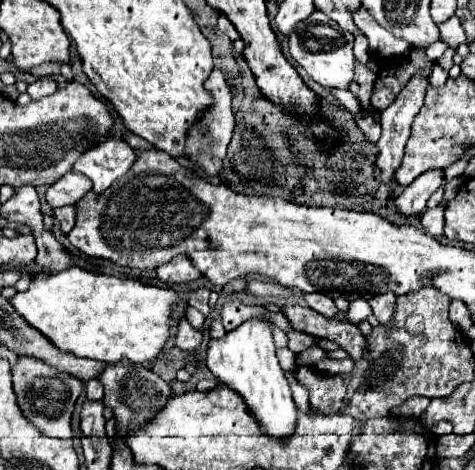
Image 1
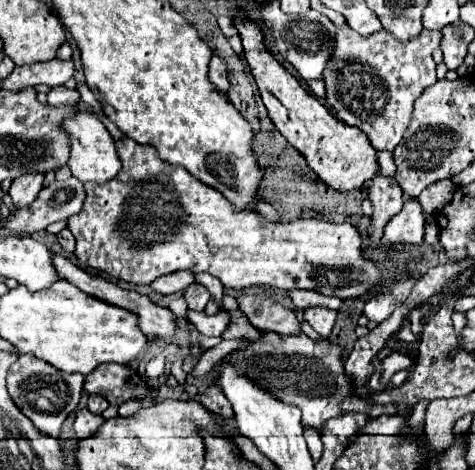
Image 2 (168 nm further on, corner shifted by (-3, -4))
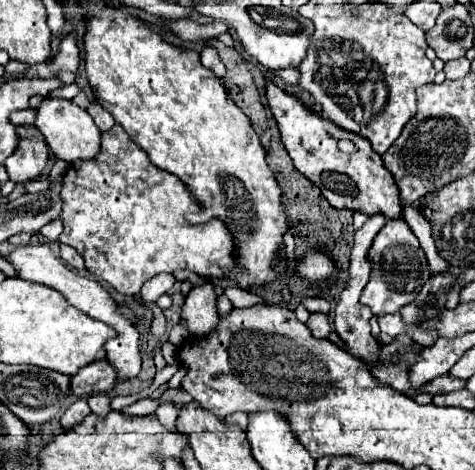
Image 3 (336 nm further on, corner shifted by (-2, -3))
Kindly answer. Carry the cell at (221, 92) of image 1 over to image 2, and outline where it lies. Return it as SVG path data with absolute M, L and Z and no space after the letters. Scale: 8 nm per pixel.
M212 57L212 61L210 61L210 73L208 73L208 77L210 77L210 81L212 81L212 85L220 91L220 93L228 93L228 71L226 71L226 63L220 59L220 57Z

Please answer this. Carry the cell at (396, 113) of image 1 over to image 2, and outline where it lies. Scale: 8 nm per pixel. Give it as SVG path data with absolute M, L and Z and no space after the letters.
M378 173L372 181L370 181L370 201L374 205L374 215L372 215L372 231L370 231L370 241L368 247L376 249L380 245L380 237L384 231L384 223L388 223L388 219L392 215L396 215L402 205L404 205L404 191L400 187L400 183L396 181L396 177L386 177L382 173Z

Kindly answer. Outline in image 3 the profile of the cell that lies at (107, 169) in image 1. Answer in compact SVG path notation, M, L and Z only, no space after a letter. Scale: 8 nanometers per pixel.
M43 98L43 102L37 108L37 118L35 126L39 126L39 132L43 134L47 146L53 150L53 154L59 160L65 162L75 162L75 160L87 160L95 158L99 154L99 142L101 142L101 132L95 126L93 118L87 114L87 110L75 106L71 100L65 98Z

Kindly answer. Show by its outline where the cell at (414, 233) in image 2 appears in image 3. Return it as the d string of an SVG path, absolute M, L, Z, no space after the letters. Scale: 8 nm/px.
M403 218L397 220L387 220L383 230L375 236L367 258L371 262L371 278L367 286L363 288L361 302L373 310L375 316L379 314L391 314L407 306L409 302L415 300L415 296L421 292L425 282L431 276L427 256L419 246L419 240L407 226Z

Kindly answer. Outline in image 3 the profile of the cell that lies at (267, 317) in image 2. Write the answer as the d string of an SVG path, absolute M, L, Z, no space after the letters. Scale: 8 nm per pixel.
M227 286L225 288L225 296L231 300L231 304L235 308L249 308L249 306L255 306L255 304L263 302L259 296L251 294L251 292L245 292L245 290L237 288L237 286Z

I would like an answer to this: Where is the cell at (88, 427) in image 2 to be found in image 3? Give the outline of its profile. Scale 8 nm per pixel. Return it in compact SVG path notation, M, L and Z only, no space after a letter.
M81 398L81 400L77 400L75 404L71 404L67 410L65 410L65 414L61 416L61 426L63 426L63 430L69 430L71 426L75 426L75 424L79 424L87 414L91 414L91 410L89 410L89 406L87 406L87 402Z

